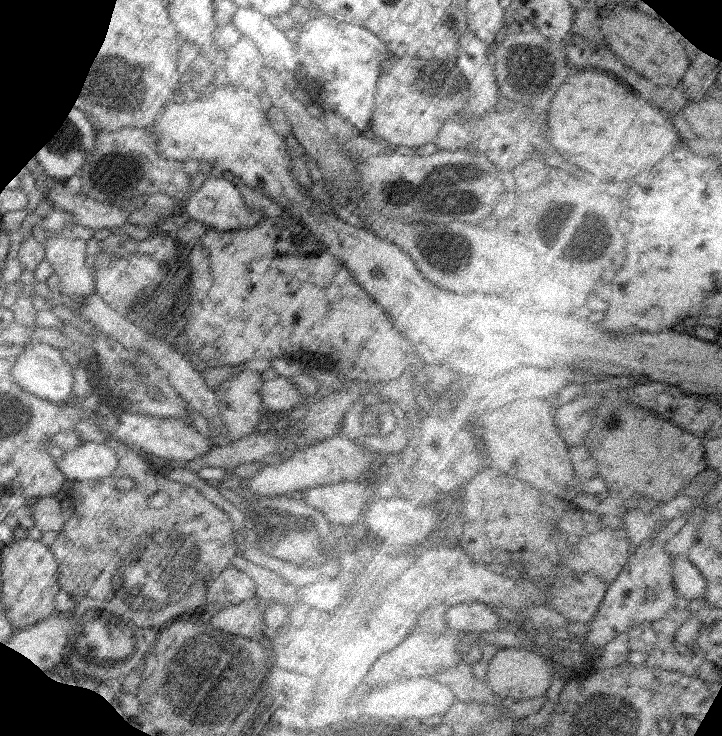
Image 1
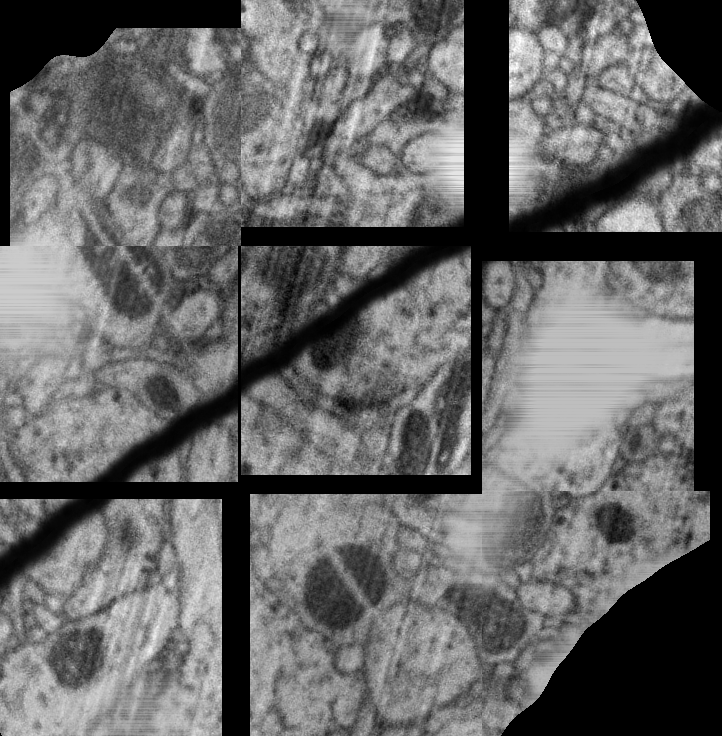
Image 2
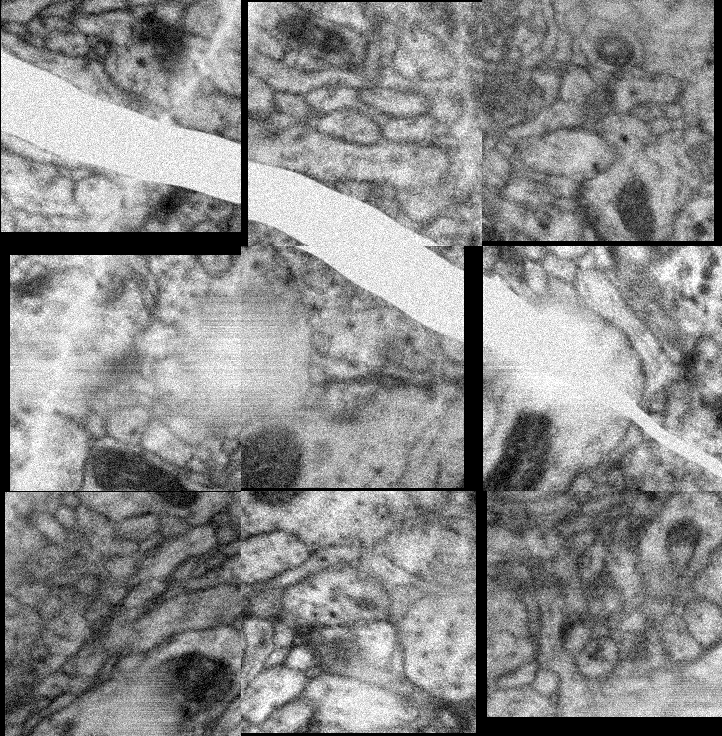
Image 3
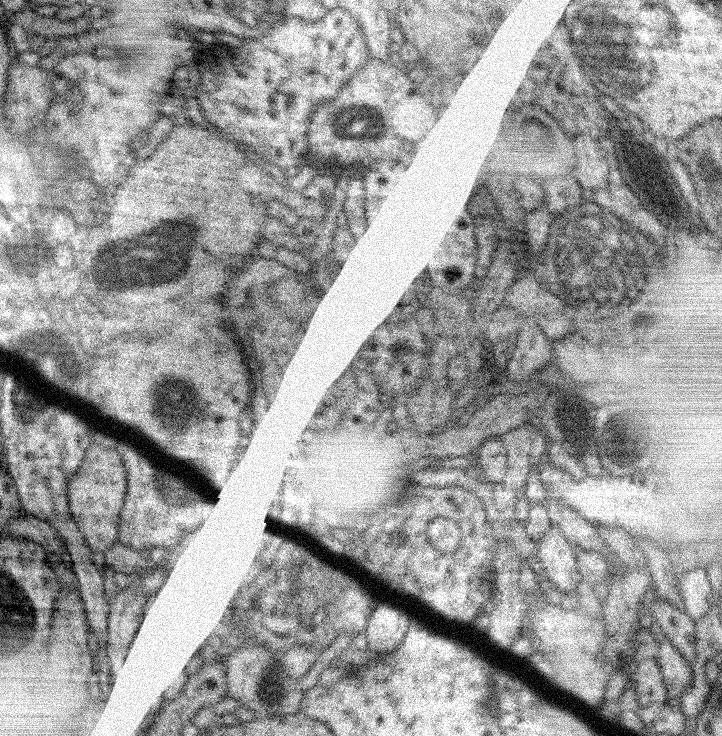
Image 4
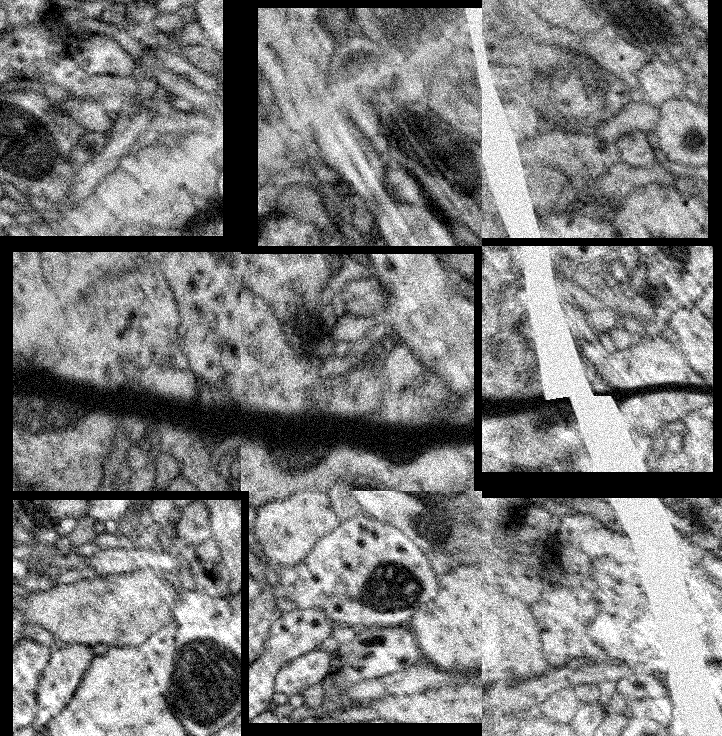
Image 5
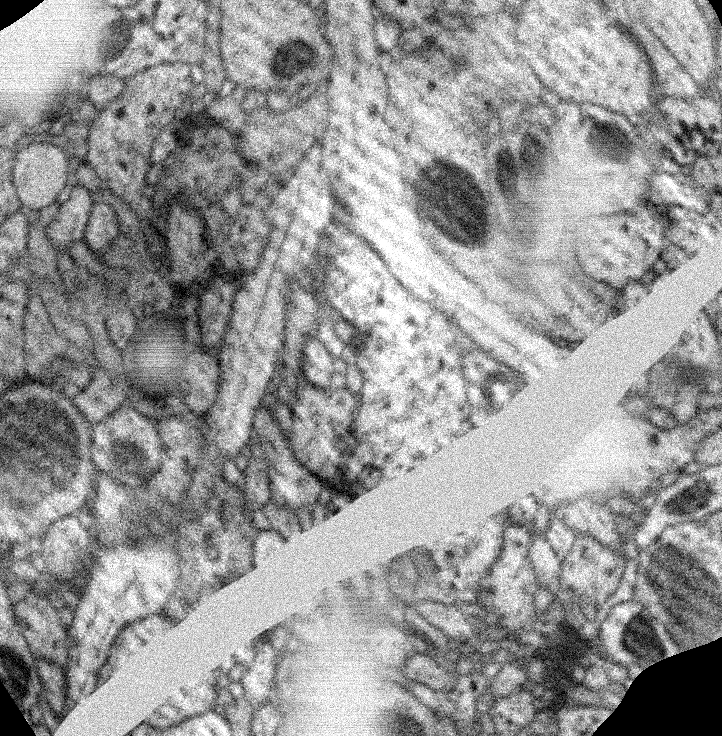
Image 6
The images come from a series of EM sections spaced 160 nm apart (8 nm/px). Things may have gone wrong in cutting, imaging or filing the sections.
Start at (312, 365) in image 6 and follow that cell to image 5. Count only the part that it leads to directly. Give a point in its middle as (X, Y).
(364, 298)

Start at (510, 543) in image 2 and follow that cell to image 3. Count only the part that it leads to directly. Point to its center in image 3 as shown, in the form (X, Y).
(255, 560)

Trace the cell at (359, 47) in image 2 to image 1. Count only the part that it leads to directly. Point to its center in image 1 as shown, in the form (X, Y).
(93, 460)

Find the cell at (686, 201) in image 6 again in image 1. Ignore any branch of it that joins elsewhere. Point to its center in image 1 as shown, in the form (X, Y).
(484, 94)

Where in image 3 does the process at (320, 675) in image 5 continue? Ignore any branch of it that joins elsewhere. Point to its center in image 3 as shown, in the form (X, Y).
(275, 687)

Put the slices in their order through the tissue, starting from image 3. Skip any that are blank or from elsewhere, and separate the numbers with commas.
3, 4, 5, 6, 1, 2

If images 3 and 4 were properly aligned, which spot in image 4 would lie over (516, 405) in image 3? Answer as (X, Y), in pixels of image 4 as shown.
(189, 262)

